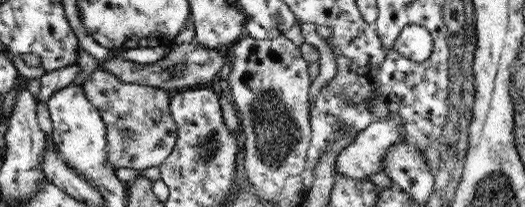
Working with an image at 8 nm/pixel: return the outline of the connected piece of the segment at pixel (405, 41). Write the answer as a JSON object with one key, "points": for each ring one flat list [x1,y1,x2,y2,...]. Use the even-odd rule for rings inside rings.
{"points":[[420,24,405,25,394,43,395,51,414,63,426,62,432,53,432,46,432,34]]}

